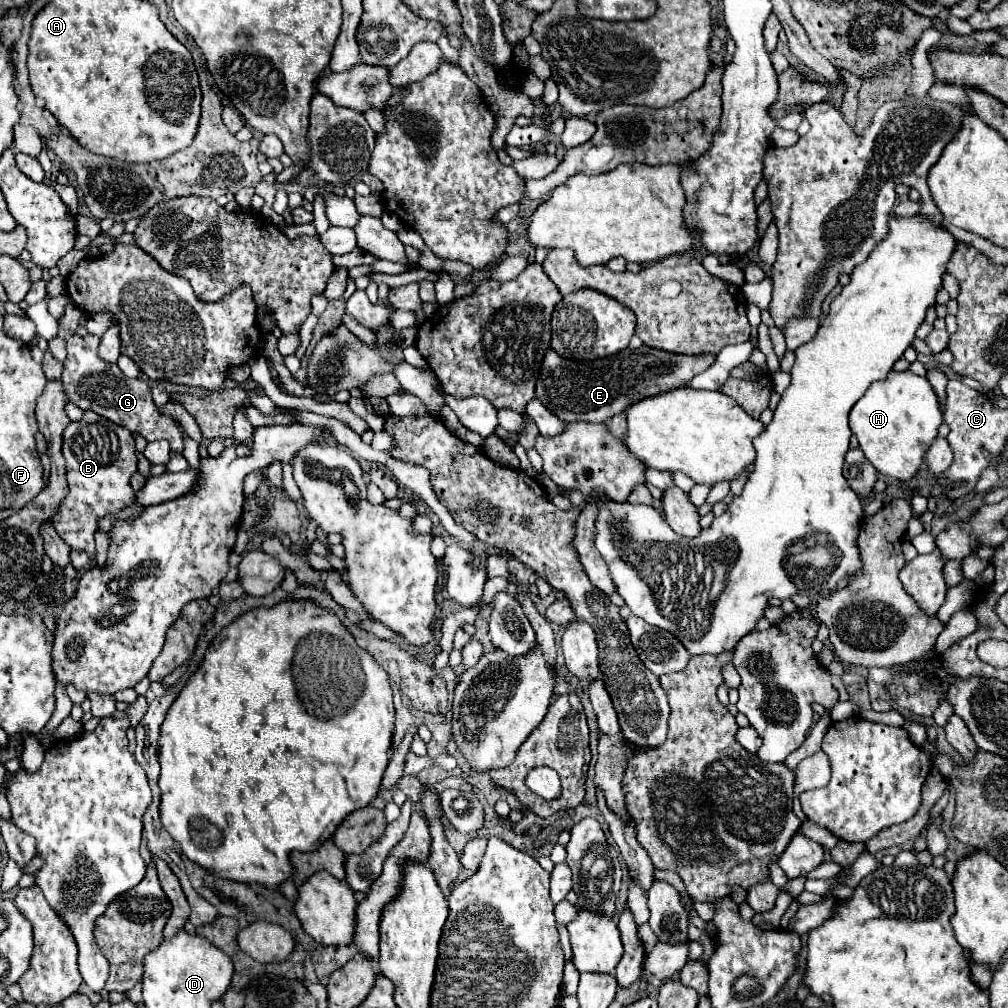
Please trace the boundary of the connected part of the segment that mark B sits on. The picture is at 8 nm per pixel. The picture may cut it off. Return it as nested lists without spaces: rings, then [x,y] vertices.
[[[85,410],[83,418],[79,422],[71,422],[63,432],[63,456],[67,460],[69,494],[53,516],[53,524],[67,546],[85,550],[93,560],[93,534],[97,530],[97,518],[115,514],[133,502],[135,492],[129,478],[137,470],[135,440],[127,428],[113,424],[93,410]]]

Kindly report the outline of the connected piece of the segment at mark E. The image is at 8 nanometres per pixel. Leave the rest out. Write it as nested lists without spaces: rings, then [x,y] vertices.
[[[641,346],[637,350],[627,348],[613,356],[597,358],[591,362],[577,362],[563,358],[553,348],[549,348],[541,364],[535,396],[543,402],[543,406],[547,406],[547,410],[565,422],[607,422],[637,400],[687,386],[693,376],[715,364],[715,358],[715,354],[687,356]]]

